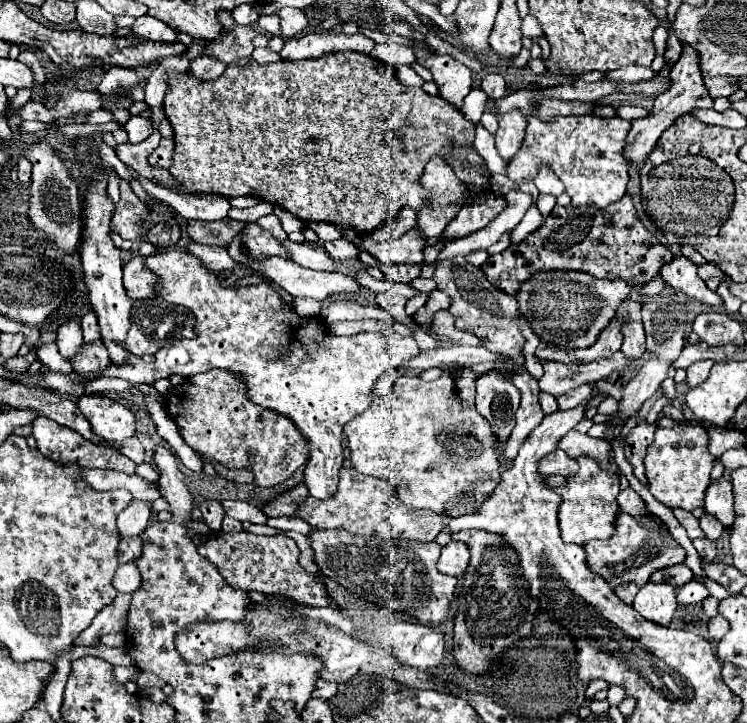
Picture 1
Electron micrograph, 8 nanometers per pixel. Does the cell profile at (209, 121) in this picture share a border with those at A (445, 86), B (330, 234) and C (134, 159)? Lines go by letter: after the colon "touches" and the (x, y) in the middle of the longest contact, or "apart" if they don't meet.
A: touches (449, 102)
B: touches (322, 221)
C: touches (171, 176)

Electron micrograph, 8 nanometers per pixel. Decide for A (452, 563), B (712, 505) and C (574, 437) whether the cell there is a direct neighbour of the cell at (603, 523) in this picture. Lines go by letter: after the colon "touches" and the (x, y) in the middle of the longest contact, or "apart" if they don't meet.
A: apart
B: apart
C: touches (597, 459)

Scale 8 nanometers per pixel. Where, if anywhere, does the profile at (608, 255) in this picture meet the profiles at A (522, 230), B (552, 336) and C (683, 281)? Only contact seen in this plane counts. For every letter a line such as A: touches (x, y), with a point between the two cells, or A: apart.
A: touches (528, 233)
B: touches (573, 270)
C: touches (666, 262)

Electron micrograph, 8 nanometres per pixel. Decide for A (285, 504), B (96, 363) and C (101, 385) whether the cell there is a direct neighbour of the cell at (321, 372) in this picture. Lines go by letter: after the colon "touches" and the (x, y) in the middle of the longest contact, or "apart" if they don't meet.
A: touches (306, 487)
B: touches (92, 371)
C: touches (104, 377)

